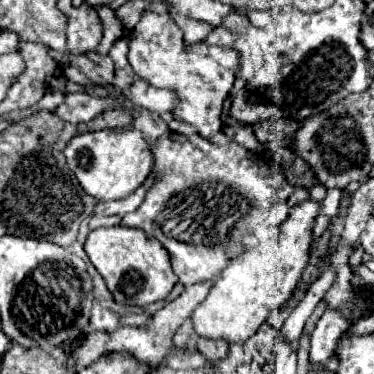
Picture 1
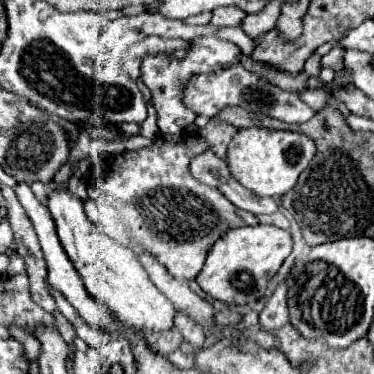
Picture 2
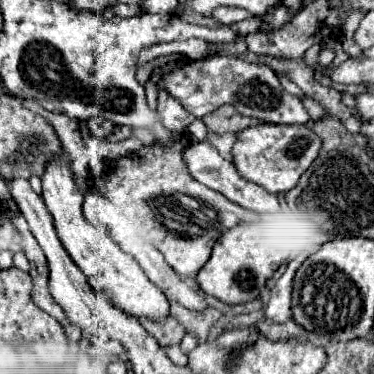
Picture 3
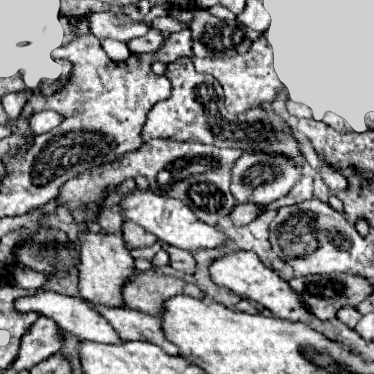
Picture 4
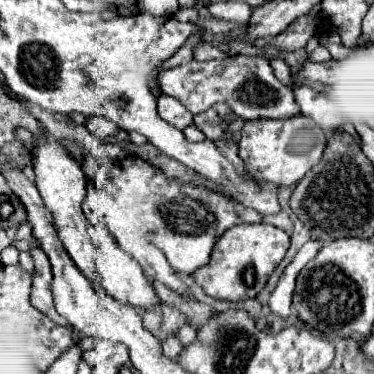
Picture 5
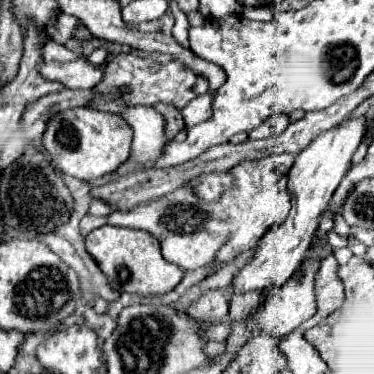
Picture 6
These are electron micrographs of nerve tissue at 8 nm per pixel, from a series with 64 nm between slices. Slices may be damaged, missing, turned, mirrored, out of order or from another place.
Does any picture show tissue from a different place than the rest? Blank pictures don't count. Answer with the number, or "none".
4

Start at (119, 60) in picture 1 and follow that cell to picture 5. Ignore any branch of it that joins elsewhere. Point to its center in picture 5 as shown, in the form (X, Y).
(66, 62)

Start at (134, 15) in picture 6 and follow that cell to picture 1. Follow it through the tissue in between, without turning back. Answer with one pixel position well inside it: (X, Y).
(202, 76)

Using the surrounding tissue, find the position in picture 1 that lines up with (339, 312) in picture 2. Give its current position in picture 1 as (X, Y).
(34, 312)

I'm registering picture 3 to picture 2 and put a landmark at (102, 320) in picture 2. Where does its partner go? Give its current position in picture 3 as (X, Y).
(102, 320)

